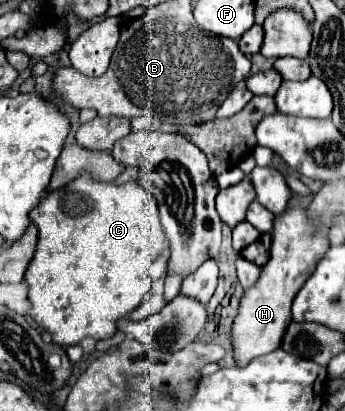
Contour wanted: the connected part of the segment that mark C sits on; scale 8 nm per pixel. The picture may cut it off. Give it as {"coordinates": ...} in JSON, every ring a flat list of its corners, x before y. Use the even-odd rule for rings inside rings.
{"coordinates":[[82,174,62,190,46,194,36,212,30,212,30,220,38,226,38,246,24,274,32,304,28,314,52,334,52,342,58,346,74,346,84,338,104,340,114,336,116,322,132,312,152,284,166,274,170,244,160,226,158,202,138,182,116,186,114,182,96,182]]}

